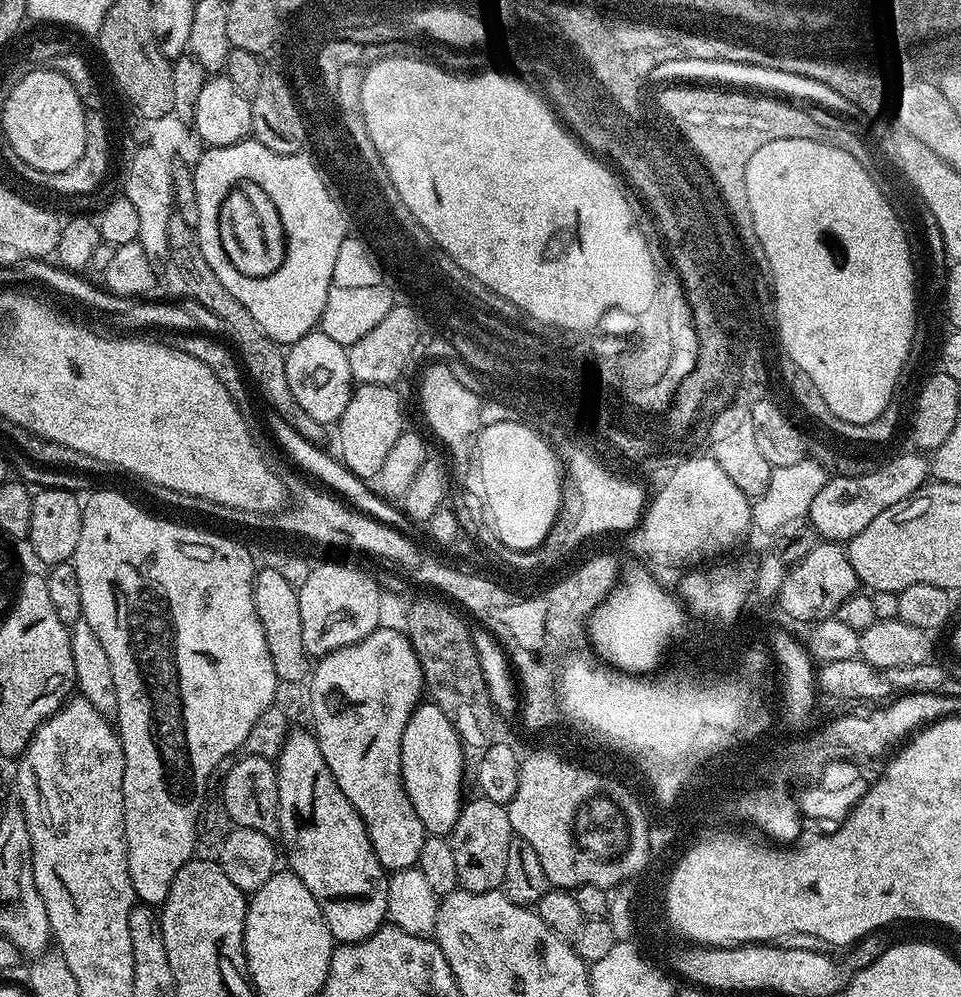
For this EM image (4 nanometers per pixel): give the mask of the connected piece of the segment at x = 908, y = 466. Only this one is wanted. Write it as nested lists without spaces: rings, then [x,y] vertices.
[[[908,454],[906,459],[868,479],[833,481],[830,478],[811,503],[807,523],[812,525],[817,537],[825,541],[853,540],[862,530],[866,530],[866,526],[870,526],[870,522],[874,522],[874,518],[878,518],[878,514],[882,514],[882,510],[901,504],[924,487],[929,476],[929,461],[915,454]]]

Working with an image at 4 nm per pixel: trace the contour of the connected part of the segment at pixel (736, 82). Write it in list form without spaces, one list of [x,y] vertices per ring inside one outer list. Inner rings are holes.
[[[667,60],[664,66],[664,73],[673,82],[695,82],[698,84],[713,84],[716,86],[727,86],[730,88],[741,88],[754,92],[773,94],[782,98],[787,98],[796,102],[810,104],[812,102],[826,110],[837,112],[844,116],[850,111],[850,105],[842,94],[832,90],[830,86],[816,82],[812,78],[782,72],[774,68],[766,68],[752,63],[736,62],[730,60]],[[713,69],[722,70],[723,74],[716,74]]]

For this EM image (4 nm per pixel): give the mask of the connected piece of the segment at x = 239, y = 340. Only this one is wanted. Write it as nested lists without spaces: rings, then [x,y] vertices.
[[[173,216],[167,226],[167,244],[168,255],[164,262],[166,266],[164,272],[162,268],[160,278],[160,290],[165,293],[163,295],[168,298],[198,301],[221,317],[226,323],[229,341],[233,344],[249,379],[251,381],[253,379],[258,385],[258,390],[266,402],[265,405],[280,415],[280,418],[283,418],[304,439],[316,445],[325,443],[327,425],[310,417],[310,414],[307,414],[306,410],[298,405],[293,391],[290,390],[290,384],[286,379],[285,355],[281,347],[265,335],[251,317],[250,312],[222,286],[217,274],[211,269],[210,264],[206,262],[205,255],[202,254],[195,229],[186,225],[177,216]]]

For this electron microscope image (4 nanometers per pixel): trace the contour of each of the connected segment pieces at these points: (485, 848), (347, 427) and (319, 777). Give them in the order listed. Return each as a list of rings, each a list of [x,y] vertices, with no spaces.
[[[477,795],[475,799],[469,799],[461,807],[456,825],[450,833],[458,882],[465,892],[495,892],[506,878],[506,857],[514,833],[505,805],[490,802],[481,795]]]
[[[356,384],[350,402],[346,402],[346,410],[338,422],[339,459],[364,481],[371,480],[374,474],[378,474],[378,470],[382,470],[382,462],[386,462],[390,446],[394,446],[401,432],[405,431],[404,408],[400,405],[400,396],[396,390],[390,384]]]
[[[289,731],[274,763],[278,778],[278,840],[283,855],[288,855],[287,867],[314,894],[333,941],[353,944],[370,938],[388,918],[388,876],[374,854],[374,846],[370,846],[358,810],[334,782],[334,774],[330,774],[330,766],[326,766],[311,731]]]

